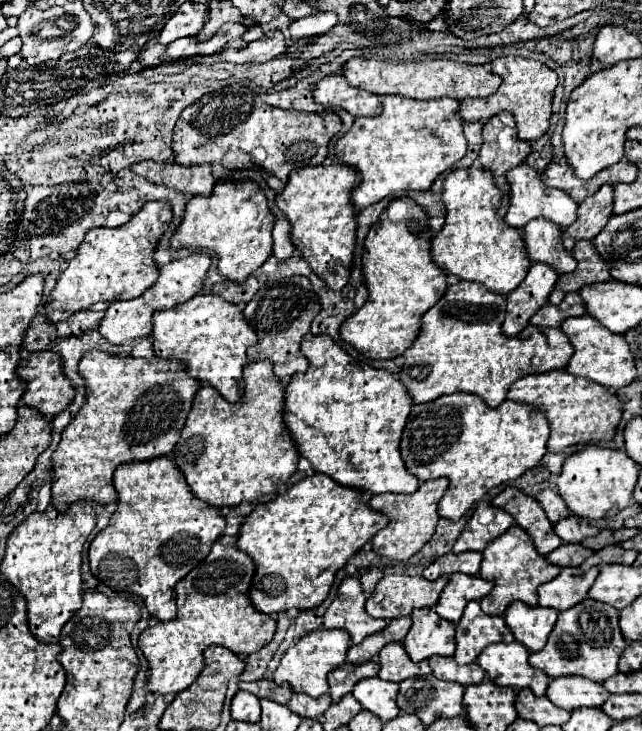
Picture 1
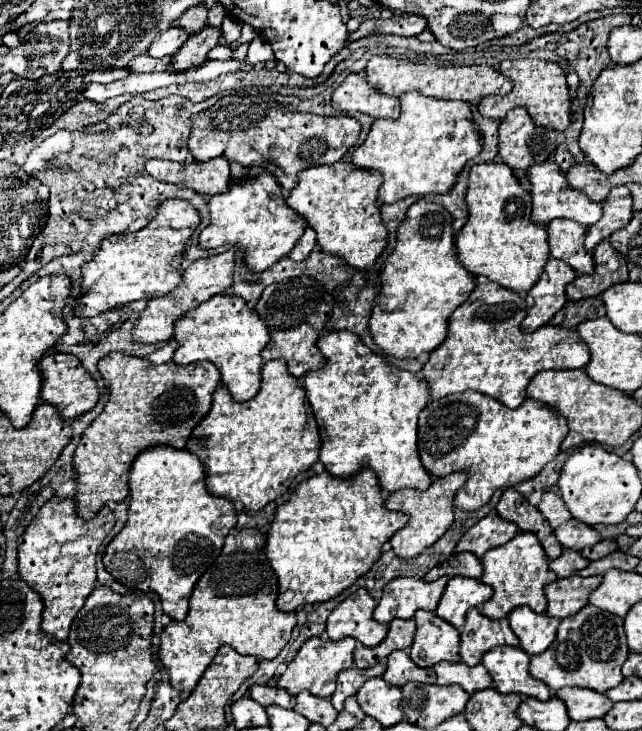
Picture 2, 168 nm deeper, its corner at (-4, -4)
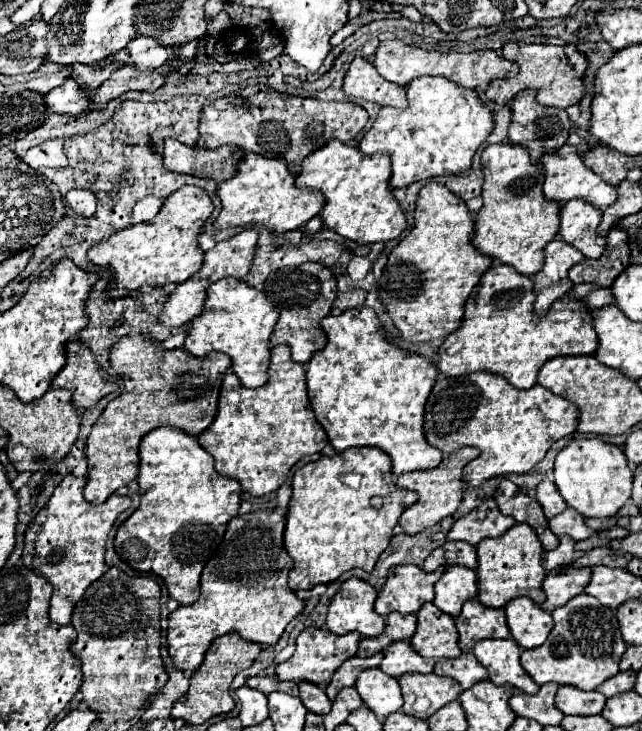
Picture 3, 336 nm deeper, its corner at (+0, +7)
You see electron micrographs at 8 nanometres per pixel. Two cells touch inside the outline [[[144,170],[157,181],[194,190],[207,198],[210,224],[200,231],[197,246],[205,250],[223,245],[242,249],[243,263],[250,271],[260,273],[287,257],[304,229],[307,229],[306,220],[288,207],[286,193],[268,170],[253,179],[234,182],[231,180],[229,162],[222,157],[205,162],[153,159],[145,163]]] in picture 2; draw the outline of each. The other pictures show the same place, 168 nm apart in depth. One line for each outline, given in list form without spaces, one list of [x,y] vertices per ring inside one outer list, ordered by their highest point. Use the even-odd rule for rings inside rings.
[[[215,157],[205,162],[148,160],[145,173],[157,181],[196,191],[209,199],[230,188],[231,173],[228,160]]]
[[[268,170],[253,179],[232,181],[228,190],[207,200],[210,224],[200,231],[197,246],[205,250],[223,245],[239,248],[244,251],[243,263],[250,271],[260,273],[268,269],[290,254],[307,229],[304,217],[290,209],[285,198],[286,193]]]

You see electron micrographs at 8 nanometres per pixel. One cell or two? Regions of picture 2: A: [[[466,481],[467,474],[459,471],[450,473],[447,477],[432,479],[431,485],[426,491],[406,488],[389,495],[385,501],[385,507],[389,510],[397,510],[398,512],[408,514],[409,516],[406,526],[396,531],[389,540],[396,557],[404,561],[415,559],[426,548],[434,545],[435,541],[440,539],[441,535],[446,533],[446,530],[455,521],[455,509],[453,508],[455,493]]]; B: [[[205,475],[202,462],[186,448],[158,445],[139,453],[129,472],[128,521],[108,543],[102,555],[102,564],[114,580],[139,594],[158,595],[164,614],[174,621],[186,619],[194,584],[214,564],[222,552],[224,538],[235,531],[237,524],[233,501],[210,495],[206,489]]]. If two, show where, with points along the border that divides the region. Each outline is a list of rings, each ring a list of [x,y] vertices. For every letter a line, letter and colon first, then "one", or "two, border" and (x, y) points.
A: one
B: one

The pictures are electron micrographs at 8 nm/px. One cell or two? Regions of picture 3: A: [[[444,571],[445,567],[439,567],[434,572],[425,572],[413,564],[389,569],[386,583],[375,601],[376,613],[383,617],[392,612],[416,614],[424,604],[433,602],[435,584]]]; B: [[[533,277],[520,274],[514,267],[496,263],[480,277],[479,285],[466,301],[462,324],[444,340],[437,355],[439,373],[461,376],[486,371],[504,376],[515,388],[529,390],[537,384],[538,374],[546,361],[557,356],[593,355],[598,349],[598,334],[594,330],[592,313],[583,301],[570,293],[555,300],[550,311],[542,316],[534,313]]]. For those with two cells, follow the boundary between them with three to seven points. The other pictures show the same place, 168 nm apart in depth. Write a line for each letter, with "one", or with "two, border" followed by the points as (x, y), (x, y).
A: one
B: one

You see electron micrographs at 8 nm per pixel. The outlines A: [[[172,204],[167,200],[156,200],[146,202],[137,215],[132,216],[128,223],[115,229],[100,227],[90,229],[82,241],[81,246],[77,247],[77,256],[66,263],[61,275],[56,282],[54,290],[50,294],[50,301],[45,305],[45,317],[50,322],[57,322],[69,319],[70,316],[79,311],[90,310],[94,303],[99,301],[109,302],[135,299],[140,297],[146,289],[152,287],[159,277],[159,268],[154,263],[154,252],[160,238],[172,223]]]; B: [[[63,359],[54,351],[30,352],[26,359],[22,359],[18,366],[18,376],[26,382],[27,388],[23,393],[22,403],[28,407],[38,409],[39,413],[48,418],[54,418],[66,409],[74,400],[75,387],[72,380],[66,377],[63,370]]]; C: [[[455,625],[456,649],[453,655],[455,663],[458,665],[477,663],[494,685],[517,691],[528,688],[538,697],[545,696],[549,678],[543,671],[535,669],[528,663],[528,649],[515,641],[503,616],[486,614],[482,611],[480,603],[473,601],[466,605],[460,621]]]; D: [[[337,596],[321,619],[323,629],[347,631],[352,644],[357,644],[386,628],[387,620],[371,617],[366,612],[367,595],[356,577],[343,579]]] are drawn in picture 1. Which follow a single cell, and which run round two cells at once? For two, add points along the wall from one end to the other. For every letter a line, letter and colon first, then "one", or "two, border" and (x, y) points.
A: one
B: one
C: two, border (514, 640), (511, 642), (489, 644), (476, 657), (475, 662)
D: one

